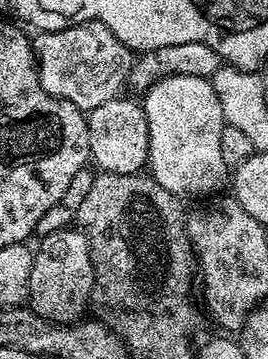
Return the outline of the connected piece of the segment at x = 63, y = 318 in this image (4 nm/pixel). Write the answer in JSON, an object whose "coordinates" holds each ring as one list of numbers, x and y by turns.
{"coordinates":[[78,228,58,230,45,236,34,251,33,272,29,272,30,309,51,322,70,324,84,317,83,305,90,303,95,288,95,273,89,240]]}

